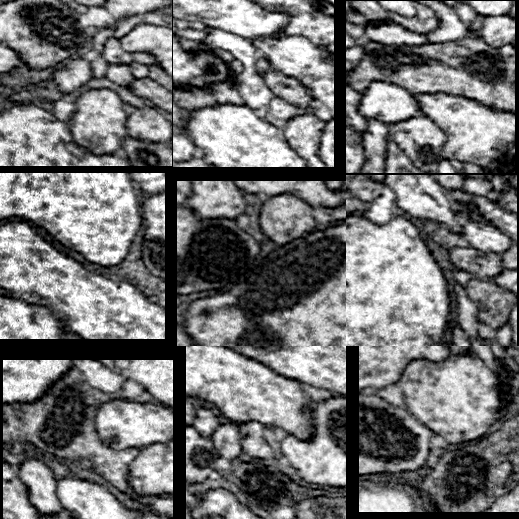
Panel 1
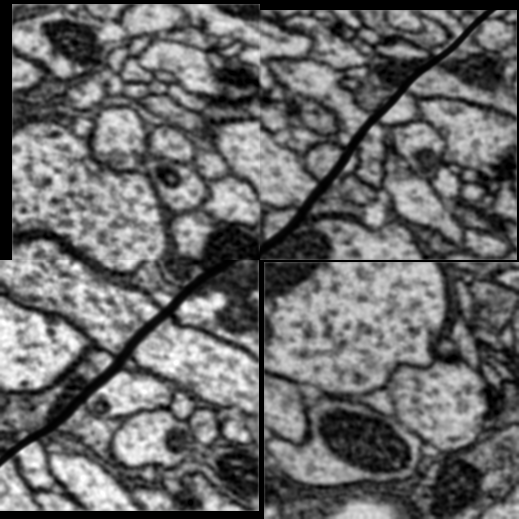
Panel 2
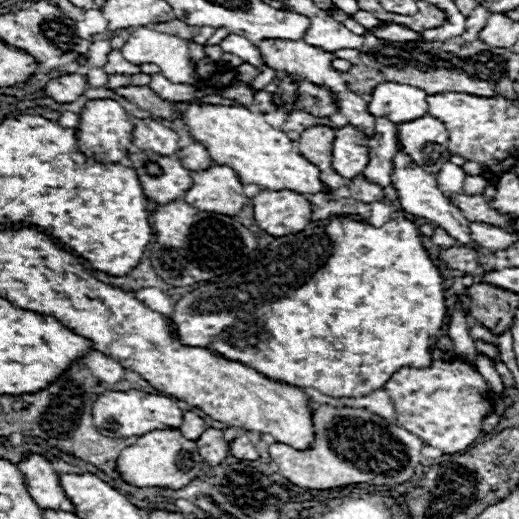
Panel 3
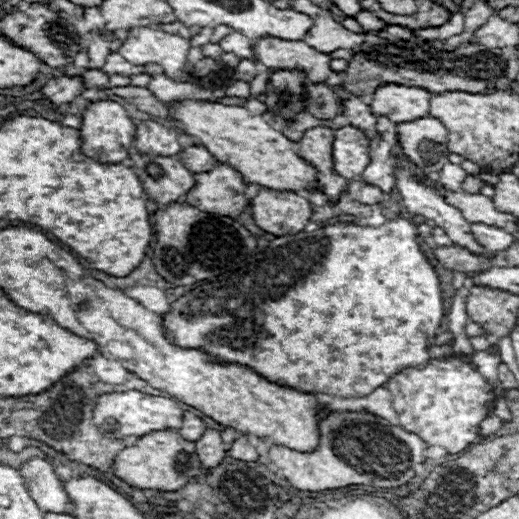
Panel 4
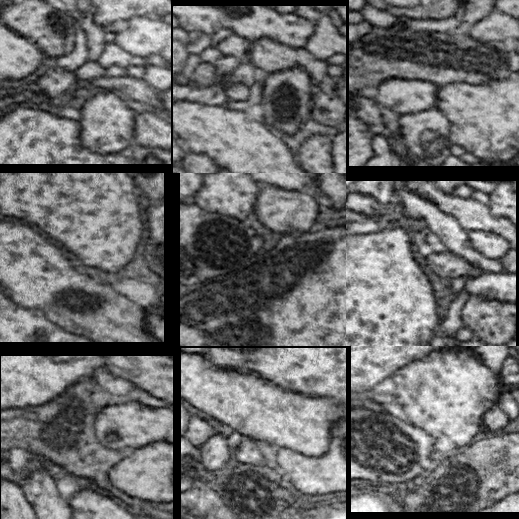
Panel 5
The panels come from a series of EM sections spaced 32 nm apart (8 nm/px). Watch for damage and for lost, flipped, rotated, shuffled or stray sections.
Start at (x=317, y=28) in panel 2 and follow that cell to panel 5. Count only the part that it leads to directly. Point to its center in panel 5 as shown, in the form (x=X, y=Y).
(x=328, y=41)

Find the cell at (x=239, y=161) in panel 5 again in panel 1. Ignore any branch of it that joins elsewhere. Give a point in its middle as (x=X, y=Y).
(x=241, y=147)

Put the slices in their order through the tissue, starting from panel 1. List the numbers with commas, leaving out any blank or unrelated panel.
1, 2, 3, 4, 5

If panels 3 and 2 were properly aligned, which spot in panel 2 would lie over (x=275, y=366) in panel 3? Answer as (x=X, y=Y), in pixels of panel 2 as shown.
(x=272, y=361)

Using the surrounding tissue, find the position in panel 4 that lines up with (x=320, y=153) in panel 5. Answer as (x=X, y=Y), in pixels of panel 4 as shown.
(x=320, y=148)

